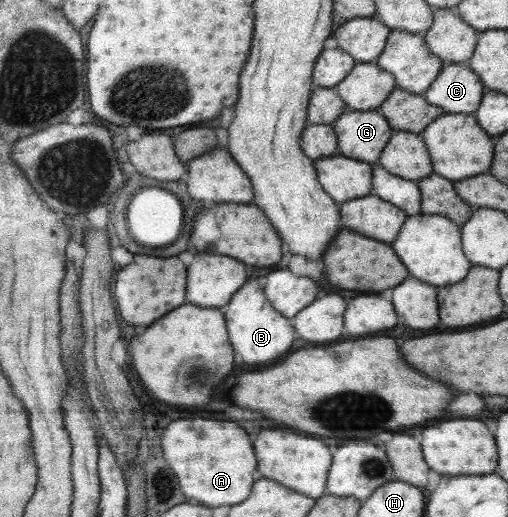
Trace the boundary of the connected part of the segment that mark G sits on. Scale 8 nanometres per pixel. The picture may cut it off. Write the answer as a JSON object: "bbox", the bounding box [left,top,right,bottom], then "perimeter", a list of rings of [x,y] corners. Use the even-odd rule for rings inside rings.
{"bbox":[332,110,393,165],"perimeter":[[[346,110],[332,122],[338,154],[370,165],[377,164],[393,129],[378,110]]]}

